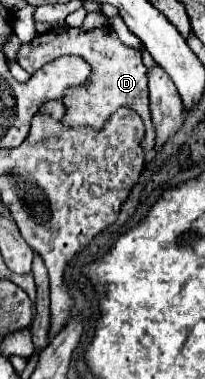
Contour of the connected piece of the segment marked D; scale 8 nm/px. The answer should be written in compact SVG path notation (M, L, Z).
M111 26L93 28L87 32L81 28L53 28L45 34L37 34L31 44L23 44L17 58L21 68L33 74L47 62L65 54L77 54L93 66L93 76L87 88L73 88L65 92L65 126L89 126L93 130L101 130L101 126L105 126L105 120L109 120L115 110L125 106L141 116L147 130L141 148L145 152L151 152L155 142L155 130L149 120L147 68L141 62L141 52L125 46Z

